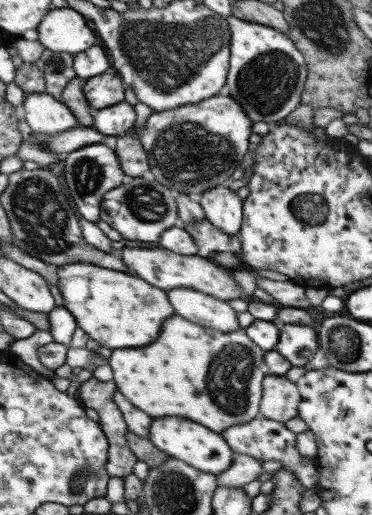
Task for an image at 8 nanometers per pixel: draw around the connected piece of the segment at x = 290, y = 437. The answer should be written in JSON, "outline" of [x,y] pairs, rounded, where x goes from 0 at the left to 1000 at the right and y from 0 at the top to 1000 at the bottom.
{"outline":[[[683,812],[667,821],[624,825],[624,829],[599,833],[589,843],[626,880],[653,880],[699,895],[750,895],[763,911],[790,922],[812,944],[828,950],[849,948],[849,938],[855,936],[849,893],[836,895],[833,889],[801,882],[790,866],[790,860],[796,860],[793,843],[774,835],[758,819]]]}

